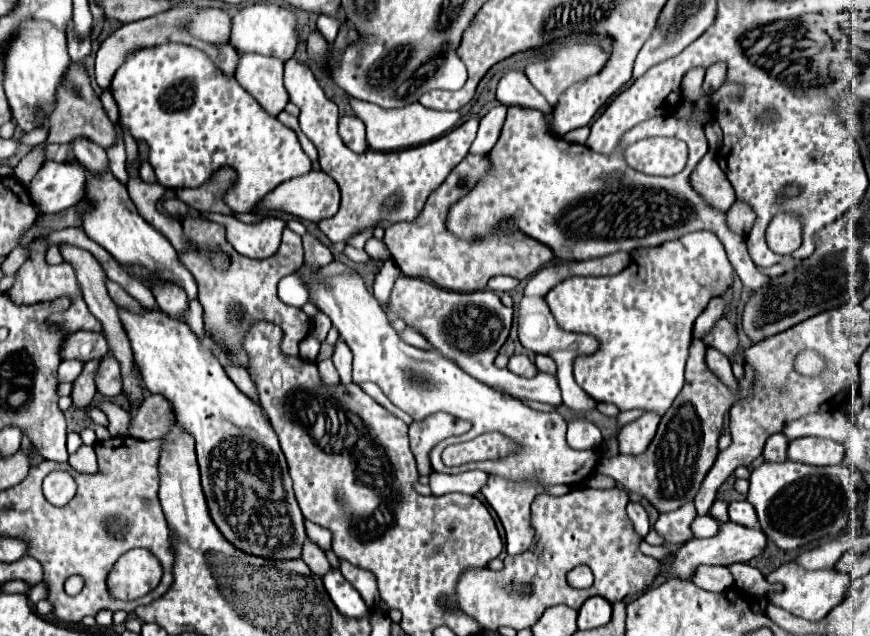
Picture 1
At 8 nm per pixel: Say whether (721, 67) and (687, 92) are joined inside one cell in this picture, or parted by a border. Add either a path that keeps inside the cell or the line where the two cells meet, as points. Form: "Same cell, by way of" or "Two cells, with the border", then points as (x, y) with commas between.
Two cells, with the border (706, 69), (706, 75), (704, 78), (702, 88), (705, 94), (707, 95)

